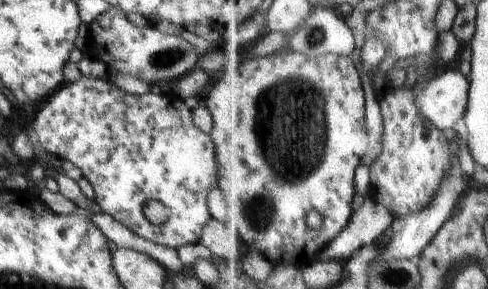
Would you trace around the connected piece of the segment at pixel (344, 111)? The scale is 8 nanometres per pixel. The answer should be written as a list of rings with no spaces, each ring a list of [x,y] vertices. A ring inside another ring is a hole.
[[[287,48],[280,54],[272,54],[267,57],[257,58],[250,51],[244,61],[239,65],[231,65],[212,79],[210,86],[204,91],[201,102],[209,109],[213,119],[213,128],[208,134],[213,141],[215,160],[218,172],[218,188],[230,202],[232,213],[227,217],[224,224],[235,232],[239,227],[246,251],[257,250],[265,257],[279,265],[295,265],[303,269],[309,264],[320,260],[321,252],[327,250],[328,246],[352,224],[352,218],[356,214],[353,207],[355,196],[358,195],[356,185],[357,171],[361,166],[361,158],[369,150],[370,135],[368,134],[367,107],[368,100],[365,85],[359,70],[359,62],[356,56],[341,56],[330,54],[312,57],[305,53],[298,53],[293,48]],[[313,212],[321,213],[324,225],[320,229],[314,229],[309,221]]]

